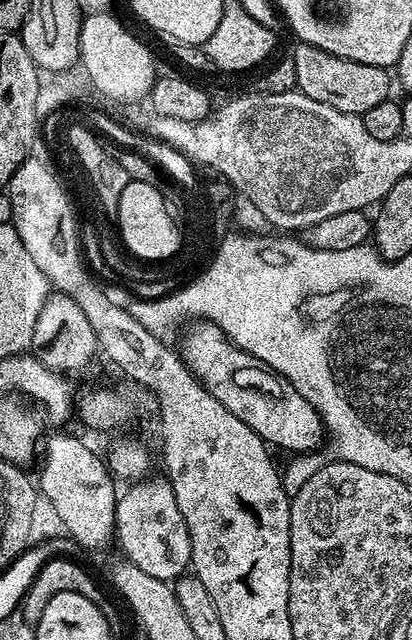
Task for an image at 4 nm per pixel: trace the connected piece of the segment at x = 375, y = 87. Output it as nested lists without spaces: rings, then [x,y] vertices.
[[[296,42],[294,46],[295,50],[290,52],[290,56],[296,69],[296,88],[305,97],[321,101],[321,105],[361,117],[392,94],[393,79],[387,76],[390,74],[386,67],[361,65],[361,61],[349,61],[345,57],[325,53],[325,49],[317,49],[308,43]]]

